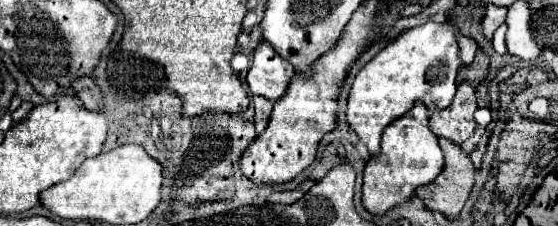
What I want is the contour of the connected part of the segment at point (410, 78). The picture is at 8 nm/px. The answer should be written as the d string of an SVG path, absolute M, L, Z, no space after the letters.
M428 21L424 25L406 29L356 75L348 97L346 121L368 147L370 155L380 151L380 135L386 125L410 111L414 101L422 101L428 109L442 109L452 103L456 91L456 73L462 65L456 31L456 21L444 21L440 25L436 21Z

